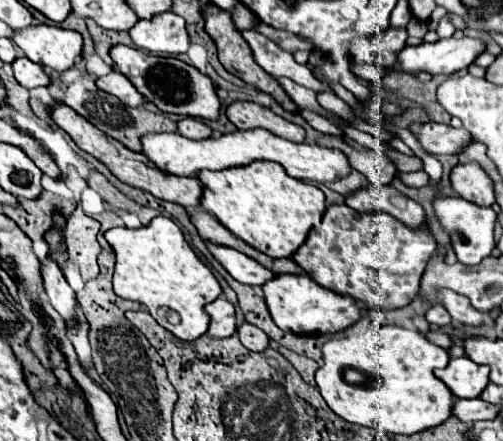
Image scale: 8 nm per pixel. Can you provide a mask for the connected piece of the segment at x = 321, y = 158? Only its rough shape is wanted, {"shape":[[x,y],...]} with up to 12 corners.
{"shape":[[269,130],[147,134],[143,154],[177,176],[277,162],[297,180],[349,174],[343,152]]}

